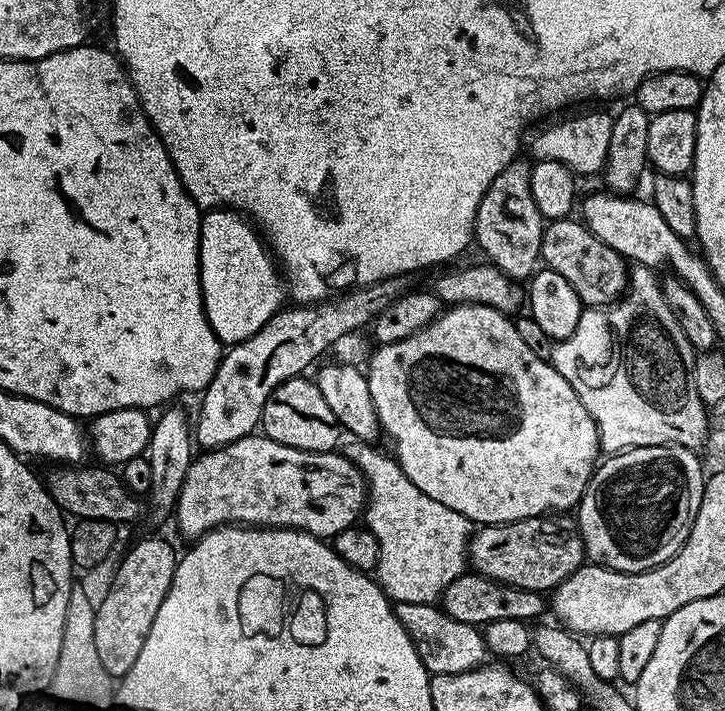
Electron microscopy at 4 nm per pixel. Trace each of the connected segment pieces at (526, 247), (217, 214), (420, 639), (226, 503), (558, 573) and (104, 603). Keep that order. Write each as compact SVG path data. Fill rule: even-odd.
M517 158L490 182L490 190L482 194L482 202L476 215L475 243L485 252L487 263L512 277L517 282L524 282L537 271L541 259L540 247L546 221L540 215L538 206L534 206L534 198L530 194L530 174L532 164Z
M215 208L203 213L199 262L204 313L223 345L252 337L283 307L286 288L277 261L257 229L236 209Z
M402 602L396 604L395 609L398 622L402 622L406 634L410 634L426 670L432 676L468 672L485 663L489 650L484 641L483 631L477 625L450 618L445 614L443 607L436 604Z
M253 434L238 438L238 442L230 442L221 448L210 448L201 451L193 459L190 470L186 474L186 482L182 482L180 497L174 509L174 521L180 527L180 532L184 536L199 538L211 532L213 528L223 528L225 526L269 526L271 528L296 528L300 532L309 532L311 536L321 538L335 538L339 532L353 527L361 519L366 507L366 485L364 475L360 472L359 466L348 460L339 451L331 452L311 452L310 450L298 450L294 446L286 446L282 442L274 442L269 436L263 434Z
M548 514L543 516L531 516L525 520L519 520L518 522L510 522L509 524L485 524L475 529L476 533L471 533L470 539L466 544L466 556L470 561L471 567L475 571L481 572L483 576L489 576L491 580L497 580L503 584L513 584L519 588L525 588L526 590L534 590L541 594L547 593L549 590L555 590L558 585L563 582L570 574L574 574L574 570L578 570L580 565L585 563L586 553L584 550L584 539L580 533L579 523L575 519L572 520L568 514Z
M156 536L138 541L121 558L108 593L96 604L94 618L94 642L97 643L98 658L102 658L102 666L106 666L109 676L122 678L130 666L134 666L146 642L146 634L150 634L154 626L158 606L162 606L170 590L177 559L178 552Z

